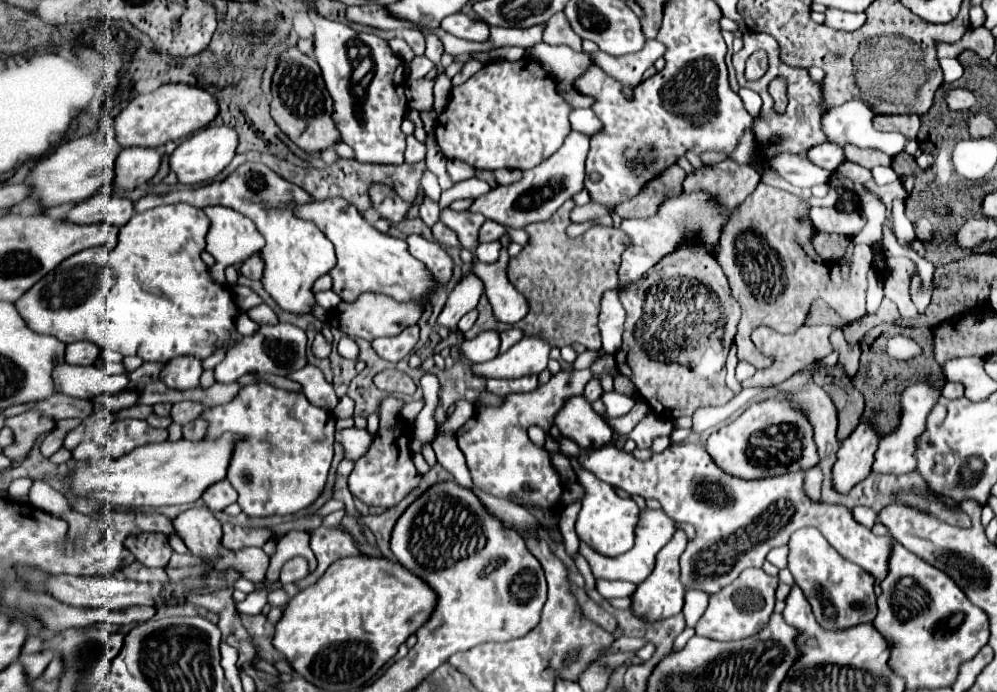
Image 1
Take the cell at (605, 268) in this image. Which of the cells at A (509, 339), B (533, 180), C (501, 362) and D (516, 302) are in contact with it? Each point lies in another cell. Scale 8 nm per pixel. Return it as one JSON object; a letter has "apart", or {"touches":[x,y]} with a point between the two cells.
{"A":{"touches":[520,329]},"B":{"touches":[549,218]},"C":{"touches":[543,335]},"D":{"touches":[517,290]}}

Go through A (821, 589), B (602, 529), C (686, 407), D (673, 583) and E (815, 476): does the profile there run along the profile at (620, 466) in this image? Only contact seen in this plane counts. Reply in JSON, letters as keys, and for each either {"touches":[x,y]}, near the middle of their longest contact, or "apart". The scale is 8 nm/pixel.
{"A":{"touches":[833,549]},"B":{"touches":[593,473]},"C":"apart","D":{"touches":[679,567]},"E":{"touches":[804,489]}}

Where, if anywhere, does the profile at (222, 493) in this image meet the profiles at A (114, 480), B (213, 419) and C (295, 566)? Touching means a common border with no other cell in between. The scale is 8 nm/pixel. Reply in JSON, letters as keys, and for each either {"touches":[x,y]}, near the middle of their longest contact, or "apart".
{"A":{"touches":[210,486]},"B":{"touches":[234,488]},"C":"apart"}

